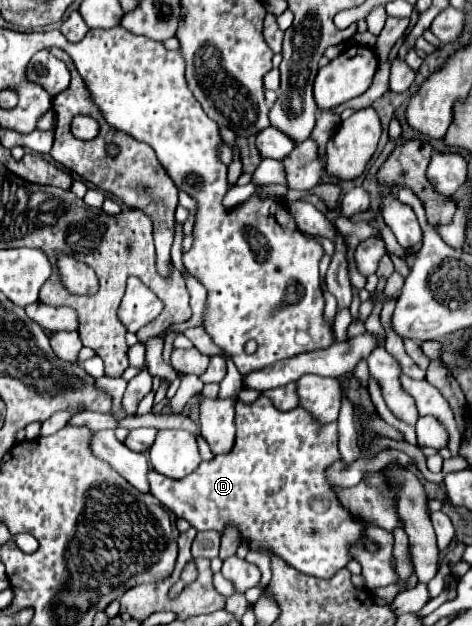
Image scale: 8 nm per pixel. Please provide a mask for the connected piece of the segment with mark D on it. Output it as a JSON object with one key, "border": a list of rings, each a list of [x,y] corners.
{"border":[[[258,395],[258,399],[250,405],[240,399],[236,401],[236,441],[232,451],[216,455],[212,461],[202,461],[192,475],[180,481],[168,479],[156,471],[148,473],[148,481],[152,495],[176,517],[184,517],[198,531],[212,529],[222,535],[226,525],[234,525],[242,543],[248,543],[250,551],[268,551],[300,573],[330,579],[336,571],[346,567],[348,561],[352,561],[350,543],[362,541],[362,523],[366,523],[364,517],[342,507],[338,495],[332,491],[332,483],[326,479],[326,469],[340,459],[336,423],[318,425],[308,411],[302,411],[302,407],[278,411],[268,397]]]}

